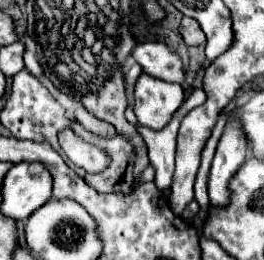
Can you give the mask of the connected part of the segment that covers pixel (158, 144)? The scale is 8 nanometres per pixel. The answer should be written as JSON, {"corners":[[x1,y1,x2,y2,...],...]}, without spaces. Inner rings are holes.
{"corners":[[202,88,195,89,183,102,171,122,161,130,151,130,145,126,139,126,137,130,147,142,149,148,149,162,155,168,155,184,159,190,165,190,171,186,173,176,173,164,175,164,175,138,183,117,193,108,202,105,206,101,206,94]]}

